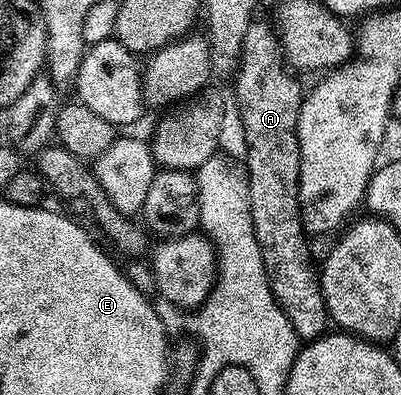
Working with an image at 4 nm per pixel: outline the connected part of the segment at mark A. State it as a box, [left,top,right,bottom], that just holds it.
[234,20,328,342]

